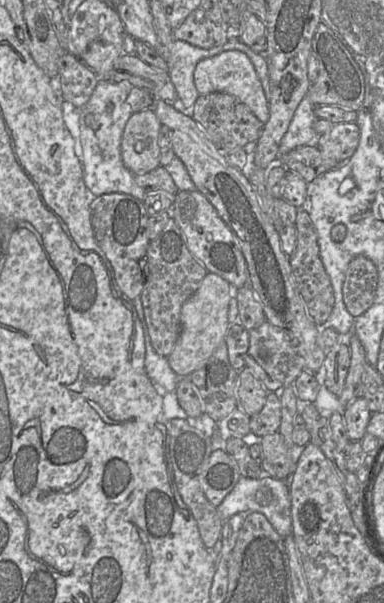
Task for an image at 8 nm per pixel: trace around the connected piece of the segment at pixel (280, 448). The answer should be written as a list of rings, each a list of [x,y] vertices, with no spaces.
[[[278,432],[256,437],[256,443],[261,446],[261,466],[265,474],[289,484],[289,478],[296,469],[303,447],[288,447]]]

